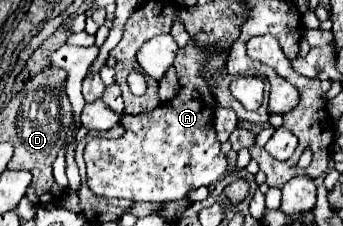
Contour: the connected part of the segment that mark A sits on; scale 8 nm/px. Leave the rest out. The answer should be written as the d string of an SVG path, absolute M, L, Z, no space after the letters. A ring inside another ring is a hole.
M190 38L187 46L177 52L177 58L173 64L179 76L179 90L175 98L157 106L151 112L143 112L137 116L121 114L119 122L125 128L125 134L121 138L109 140L109 138L95 136L87 142L83 158L87 164L87 186L93 194L105 196L105 198L127 198L131 202L169 202L169 200L181 200L191 190L199 186L209 186L219 180L219 172L227 170L227 160L221 154L221 142L215 132L217 100L211 92L207 78L203 76L205 72L203 67L210 54L223 56L223 50L215 52L208 47L201 51Z

